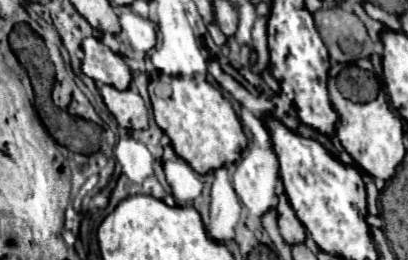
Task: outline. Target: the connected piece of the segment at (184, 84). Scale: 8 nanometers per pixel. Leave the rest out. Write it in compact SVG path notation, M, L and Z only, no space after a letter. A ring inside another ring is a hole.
M160 75L158 79L150 81L148 85L148 93L150 93L150 101L152 101L152 113L154 119L158 123L158 127L170 137L172 147L176 151L178 157L182 157L186 163L190 163L190 167L198 173L210 173L226 163L234 163L236 159L240 159L240 153L246 149L246 135L242 129L242 123L238 121L232 105L228 99L222 97L222 93L212 87L204 77L168 77L168 75ZM158 85L166 85L168 87L168 95L160 95L158 93Z

